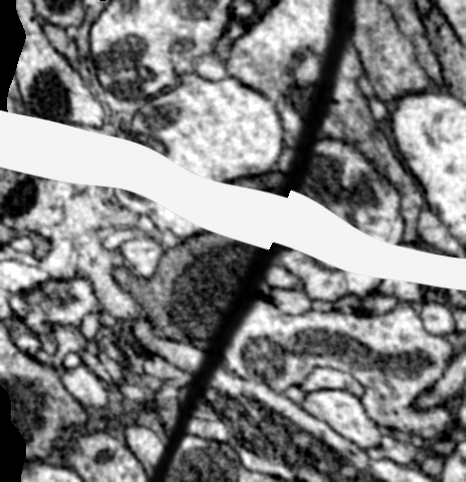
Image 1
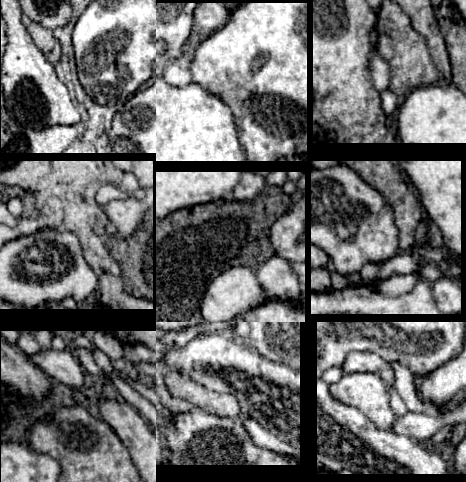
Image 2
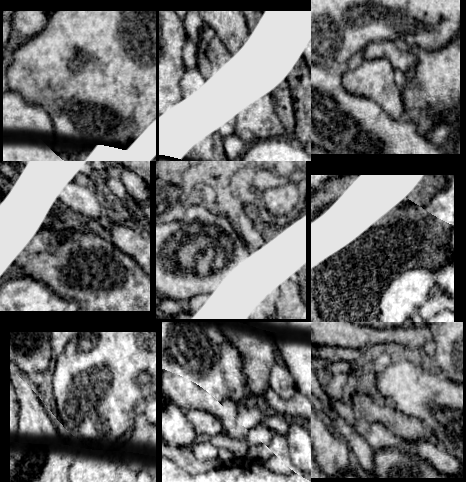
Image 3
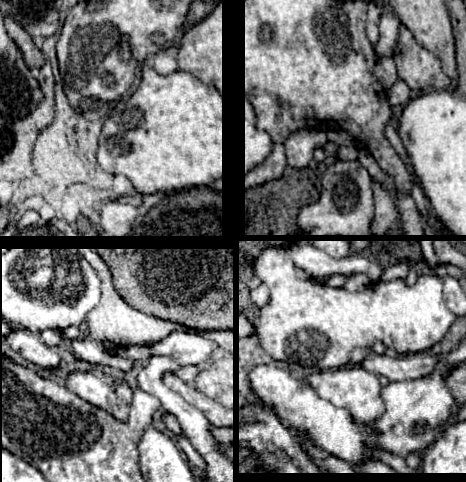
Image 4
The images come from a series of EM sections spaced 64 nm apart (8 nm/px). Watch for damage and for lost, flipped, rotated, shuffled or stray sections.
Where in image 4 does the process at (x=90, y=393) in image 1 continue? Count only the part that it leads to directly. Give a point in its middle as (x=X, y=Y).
(x=33, y=350)

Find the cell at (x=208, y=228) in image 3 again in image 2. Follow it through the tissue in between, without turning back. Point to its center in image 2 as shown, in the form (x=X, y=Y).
(x=23, y=273)

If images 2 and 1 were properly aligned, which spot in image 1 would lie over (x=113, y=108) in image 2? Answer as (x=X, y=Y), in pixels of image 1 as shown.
(x=134, y=106)

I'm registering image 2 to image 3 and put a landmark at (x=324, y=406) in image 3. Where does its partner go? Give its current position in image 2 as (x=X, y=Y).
(x=146, y=406)

